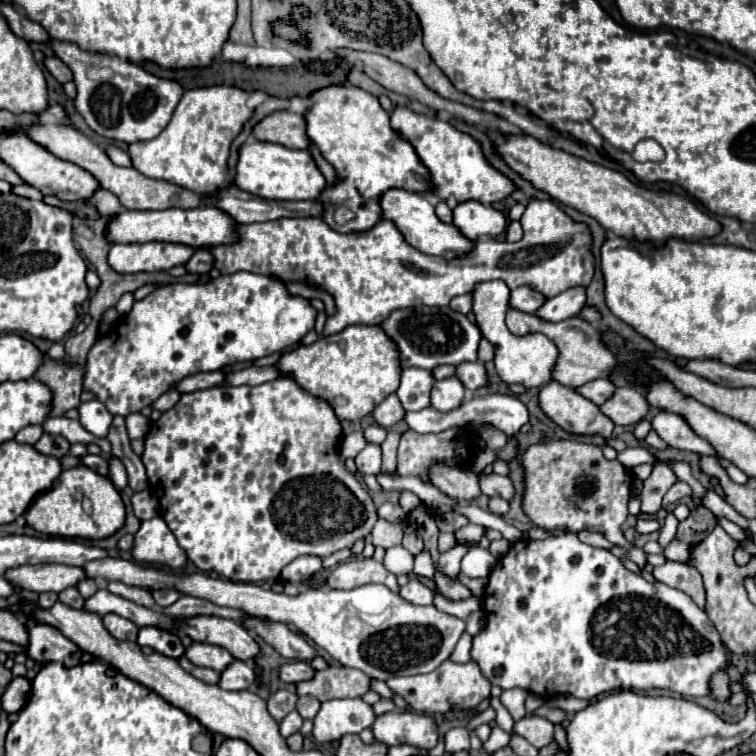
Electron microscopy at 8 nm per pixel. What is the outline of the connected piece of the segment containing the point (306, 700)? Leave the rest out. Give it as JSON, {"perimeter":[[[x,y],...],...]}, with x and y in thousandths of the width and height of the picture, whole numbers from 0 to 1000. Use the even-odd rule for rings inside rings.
{"perimeter":[[[394,922],[392,940],[399,946],[399,951],[415,951],[415,946],[423,938],[423,927],[415,922]]]}

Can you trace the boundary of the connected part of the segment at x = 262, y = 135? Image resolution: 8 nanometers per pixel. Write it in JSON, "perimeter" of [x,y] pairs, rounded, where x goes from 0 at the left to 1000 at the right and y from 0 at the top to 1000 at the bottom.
{"perimeter":[[[362,147],[336,165],[333,179],[341,187],[370,189],[384,197],[405,197],[410,184],[405,181],[405,163],[399,152],[384,147]]]}

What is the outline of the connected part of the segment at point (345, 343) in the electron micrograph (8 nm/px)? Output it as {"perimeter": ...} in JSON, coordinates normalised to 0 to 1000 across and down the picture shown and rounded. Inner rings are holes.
{"perimeter":[[[463,430],[447,443],[426,446],[413,456],[397,456],[373,467],[362,483],[376,499],[389,501],[402,517],[439,536],[450,557],[474,557],[529,507],[529,478],[524,456],[495,430]]]}

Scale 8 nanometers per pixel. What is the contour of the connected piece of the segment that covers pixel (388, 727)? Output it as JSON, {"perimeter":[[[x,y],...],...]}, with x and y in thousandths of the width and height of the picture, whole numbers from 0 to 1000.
{"perimeter":[[[508,943],[503,948],[497,948],[497,954],[492,956],[492,967],[497,980],[508,983],[508,985],[548,985],[553,991],[571,991],[579,985],[579,962],[577,956],[563,948],[563,946],[553,946],[553,943]]]}

